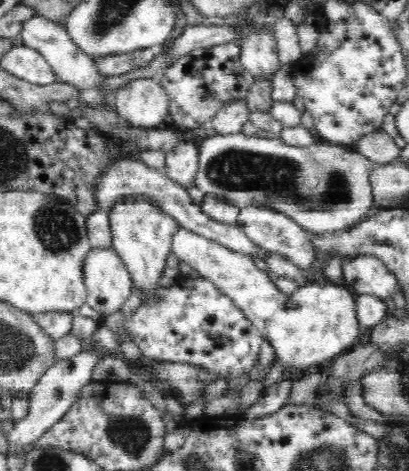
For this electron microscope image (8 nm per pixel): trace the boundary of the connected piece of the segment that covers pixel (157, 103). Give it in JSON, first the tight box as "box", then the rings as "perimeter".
{"box":[115,78,170,130],"perimeter":[[[151,78],[129,80],[115,93],[116,113],[136,129],[155,130],[170,115],[170,99]]]}

